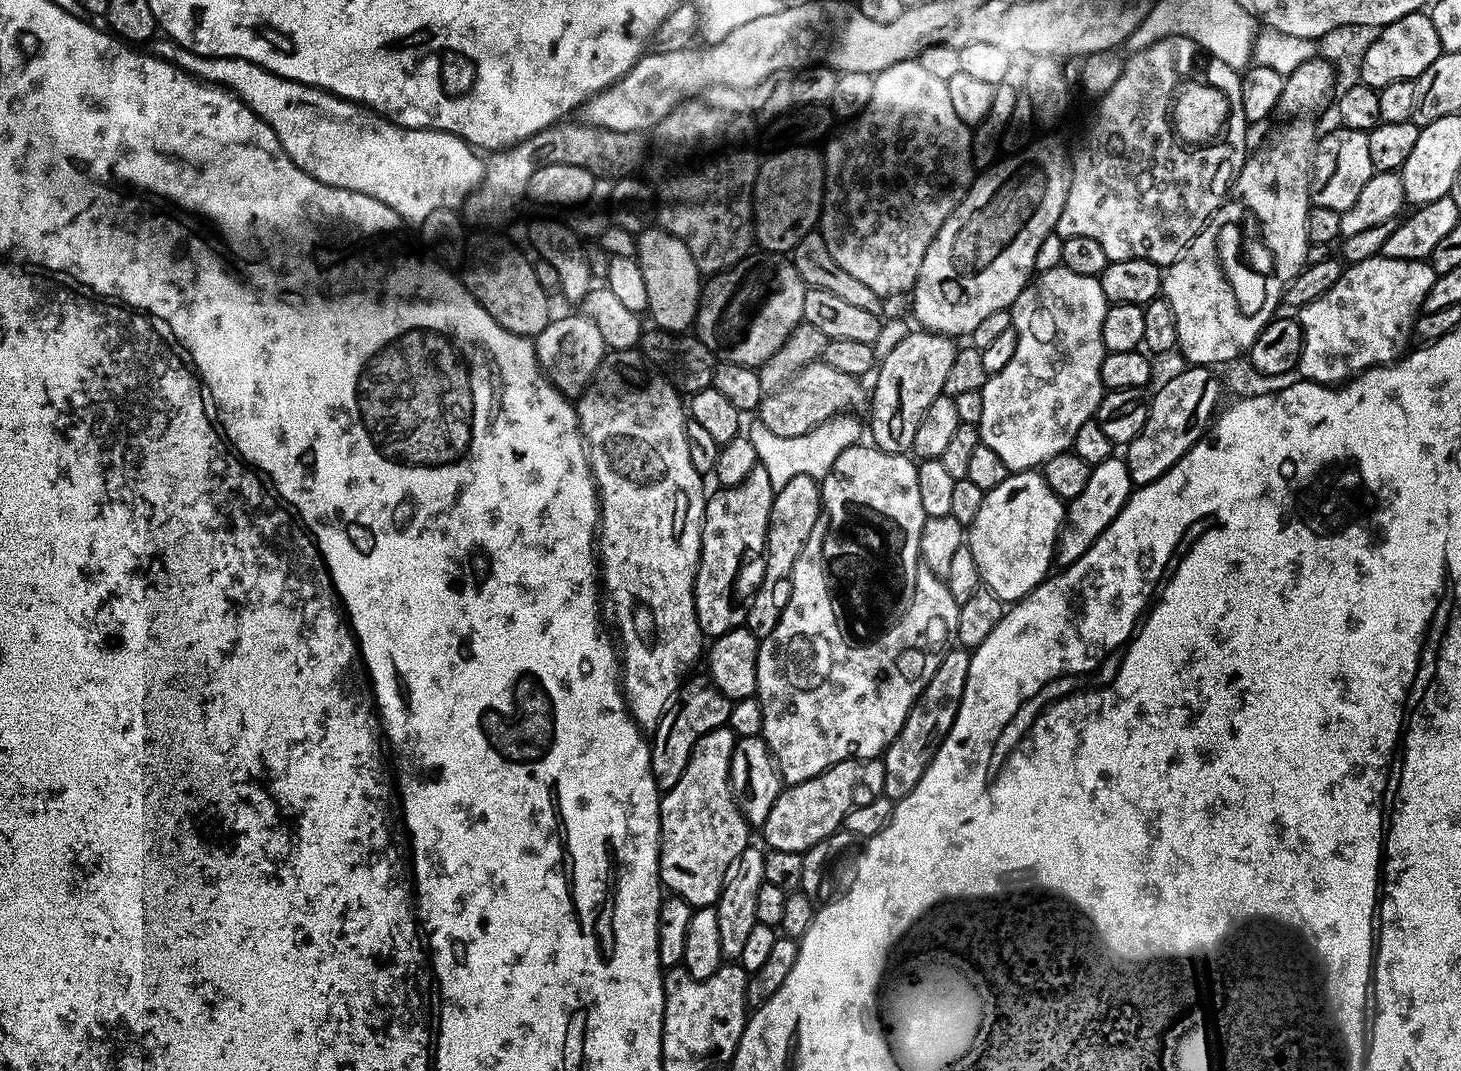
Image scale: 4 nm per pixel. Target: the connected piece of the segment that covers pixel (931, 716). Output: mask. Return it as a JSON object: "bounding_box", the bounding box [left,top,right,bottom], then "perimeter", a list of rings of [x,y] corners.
{"bounding_box":[882,646,972,801],"perimeter":[[[959,646],[949,647],[945,652],[942,662],[938,662],[938,670],[926,682],[922,694],[910,706],[910,714],[906,714],[906,722],[902,730],[894,738],[894,742],[885,748],[882,753],[884,762],[884,791],[883,795],[889,796],[892,801],[906,798],[918,786],[926,766],[940,749],[940,744],[950,734],[954,726],[954,718],[958,714],[958,706],[962,702],[962,694],[966,690],[966,674],[970,674],[970,658],[972,652]]]}

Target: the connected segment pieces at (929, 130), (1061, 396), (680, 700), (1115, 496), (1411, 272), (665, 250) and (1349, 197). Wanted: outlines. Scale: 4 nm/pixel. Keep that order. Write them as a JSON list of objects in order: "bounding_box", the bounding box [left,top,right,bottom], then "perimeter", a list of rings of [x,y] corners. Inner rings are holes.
[{"bounding_box":[818,59,974,298],"perimeter":[[[919,59],[898,62],[886,70],[875,73],[875,78],[874,95],[870,97],[870,106],[866,106],[864,113],[845,127],[848,128],[845,132],[838,133],[837,131],[827,141],[828,149],[823,149],[824,206],[818,221],[818,228],[824,233],[824,241],[830,254],[834,254],[834,262],[838,262],[842,270],[846,270],[854,278],[859,278],[868,289],[874,290],[874,294],[889,298],[888,296],[900,296],[903,292],[904,295],[911,293],[918,278],[918,270],[922,270],[922,258],[926,258],[926,250],[930,250],[930,242],[934,242],[938,230],[942,230],[946,218],[950,218],[950,214],[959,206],[960,199],[968,191],[968,185],[974,176],[974,165],[970,128],[962,122],[962,118],[958,118],[954,105],[950,102],[950,90],[946,80],[929,74],[920,65]]]},{"bounding_box":[978,266,1108,473],"perimeter":[[[1062,266],[1054,270],[1046,270],[1029,280],[1028,285],[1022,290],[1022,294],[1018,294],[1018,298],[1012,303],[1010,309],[1012,327],[1016,329],[1016,337],[1018,338],[1018,346],[1014,346],[1014,358],[1010,358],[1010,362],[1006,362],[1006,366],[1002,366],[1002,370],[991,373],[987,382],[984,383],[984,387],[978,393],[978,399],[980,399],[980,420],[978,419],[980,443],[990,446],[990,450],[994,450],[994,454],[998,454],[998,458],[1002,458],[1002,462],[1006,462],[1009,473],[1039,469],[1050,458],[1054,458],[1054,454],[1069,451],[1074,442],[1074,434],[1078,434],[1078,426],[1082,426],[1082,422],[1095,417],[1096,408],[1106,391],[1100,367],[1104,361],[1105,353],[1102,342],[1102,322],[1106,318],[1108,306],[1108,299],[1106,294],[1102,294],[1102,286],[1097,277],[1074,274]]]},{"bounding_box":[650,675,733,793],"perimeter":[[[693,675],[680,685],[675,700],[668,706],[668,711],[655,725],[653,736],[650,736],[652,749],[652,773],[654,782],[661,793],[670,791],[682,778],[682,770],[686,770],[686,762],[690,762],[690,754],[694,750],[694,742],[702,738],[702,734],[710,734],[710,730],[723,728],[732,713],[733,701],[718,690],[718,686],[707,675]]]},{"bounding_box":[1055,454,1134,566],"perimeter":[[[1113,454],[1110,458],[1106,458],[1106,462],[1092,465],[1090,482],[1086,482],[1082,494],[1067,501],[1064,524],[1060,527],[1060,536],[1056,540],[1055,563],[1067,566],[1078,562],[1078,558],[1082,558],[1082,554],[1086,554],[1086,550],[1094,546],[1094,542],[1103,534],[1106,526],[1110,526],[1110,522],[1118,518],[1122,506],[1126,506],[1133,491],[1134,485],[1128,473],[1127,463],[1121,457],[1119,460],[1119,455]]]},{"bounding_box":[1298,254,1436,386],"perimeter":[[[1381,254],[1347,265],[1342,278],[1322,298],[1298,309],[1302,330],[1299,375],[1316,384],[1340,386],[1357,372],[1399,360],[1409,347],[1412,325],[1436,277],[1428,260],[1399,260]]]},{"bounding_box":[636,226,702,334],"perimeter":[[[649,226],[639,233],[636,242],[636,260],[642,266],[642,279],[646,281],[647,315],[657,329],[684,334],[695,325],[696,308],[700,304],[702,276],[696,271],[690,250],[676,236],[659,226]]]},{"bounding_box":[1308,126,1373,210],"perimeter":[[[1336,126],[1333,132],[1325,136],[1323,133],[1316,141],[1312,154],[1312,175],[1308,181],[1308,199],[1315,206],[1326,206],[1326,210],[1350,210],[1362,186],[1370,182],[1373,171],[1368,133]]]}]

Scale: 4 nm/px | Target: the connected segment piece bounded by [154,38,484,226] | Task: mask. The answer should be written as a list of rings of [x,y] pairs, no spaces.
[[[167,38],[157,39],[155,44],[155,55],[161,60],[169,60],[189,76],[219,84],[239,96],[252,113],[278,134],[282,150],[310,178],[318,178],[326,186],[370,194],[370,198],[386,202],[405,225],[419,226],[434,210],[459,209],[482,182],[484,160],[476,157],[477,149],[460,136],[433,128],[404,128],[363,104],[282,78],[249,60],[200,56]]]

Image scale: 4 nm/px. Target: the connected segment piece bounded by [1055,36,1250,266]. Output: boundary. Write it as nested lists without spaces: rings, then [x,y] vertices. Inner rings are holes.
[[[1163,36],[1131,54],[1133,56],[1129,60],[1123,61],[1118,82],[1114,82],[1114,86],[1110,86],[1110,90],[1099,97],[1096,117],[1089,122],[1080,140],[1080,149],[1071,153],[1068,193],[1062,214],[1058,214],[1055,235],[1064,238],[1094,238],[1094,242],[1099,242],[1102,250],[1106,250],[1106,258],[1110,262],[1142,258],[1167,266],[1188,249],[1195,236],[1228,199],[1236,174],[1250,152],[1250,125],[1246,114],[1242,114],[1242,92],[1238,92],[1238,100],[1234,100],[1238,112],[1234,114],[1230,126],[1232,144],[1216,146],[1210,150],[1178,150],[1170,142],[1168,128],[1164,124],[1164,102],[1168,100],[1176,78],[1188,76],[1190,64],[1200,62],[1206,53],[1185,36]]]

